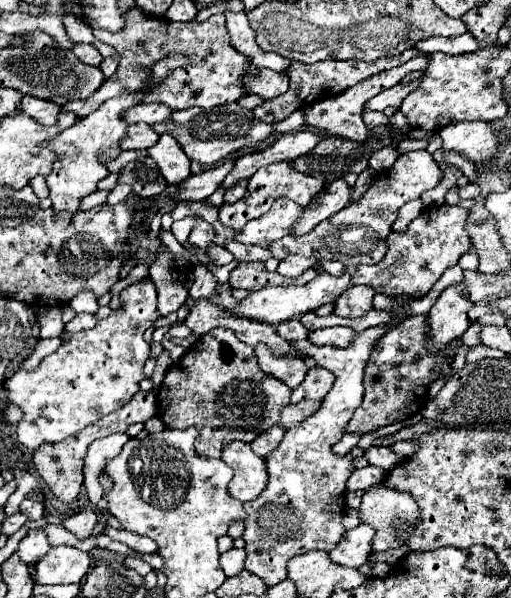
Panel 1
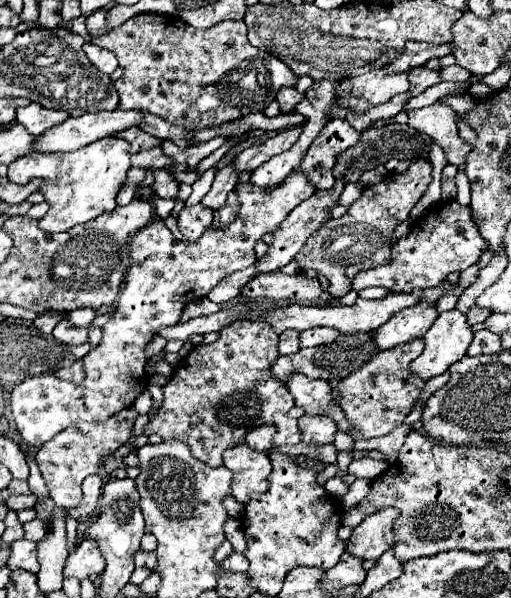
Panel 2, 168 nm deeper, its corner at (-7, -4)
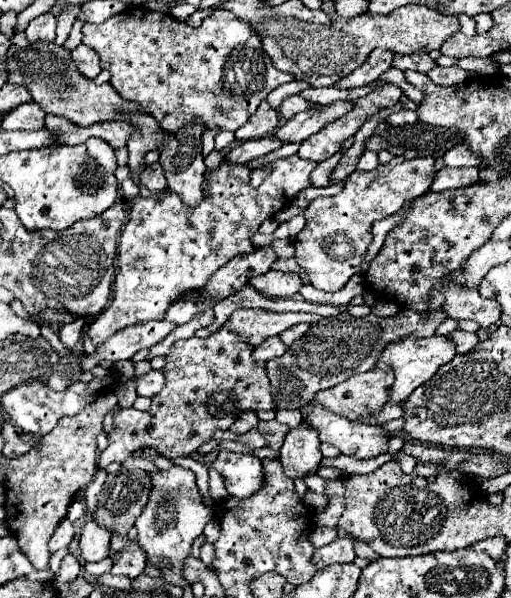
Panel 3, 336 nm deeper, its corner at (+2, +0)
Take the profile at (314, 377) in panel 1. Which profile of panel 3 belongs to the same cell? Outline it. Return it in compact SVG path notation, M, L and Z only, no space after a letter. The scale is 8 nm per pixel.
M301 421L297 427L289 429L279 451L279 461L283 463L287 477L295 479L309 471L317 471L323 457L319 447L319 433L311 423Z

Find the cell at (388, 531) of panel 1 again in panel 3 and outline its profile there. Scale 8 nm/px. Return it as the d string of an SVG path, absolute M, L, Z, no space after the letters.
M345 535L345 537L337 537L329 545L317 549L315 551L317 569L323 569L325 565L331 565L331 563L351 563L355 559L355 551L353 551L355 541L357 541L355 537Z

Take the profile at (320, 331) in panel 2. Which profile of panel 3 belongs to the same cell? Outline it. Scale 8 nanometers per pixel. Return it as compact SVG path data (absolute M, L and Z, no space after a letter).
M299 323L299 325L293 325L291 329L283 331L279 337L281 337L281 341L289 347L293 341L297 341L299 337L303 337L303 333L307 333L307 329L309 329L309 327L311 327L309 323Z

